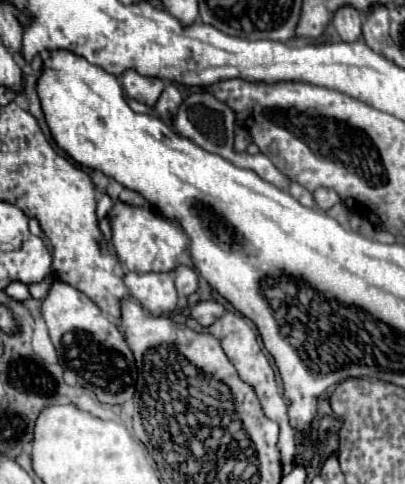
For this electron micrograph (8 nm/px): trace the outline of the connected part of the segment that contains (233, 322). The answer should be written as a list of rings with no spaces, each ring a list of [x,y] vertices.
[[[225,312],[221,318],[217,318],[211,326],[201,326],[195,318],[187,318],[187,326],[193,328],[195,332],[209,332],[213,336],[217,336],[217,340],[221,340],[221,346],[223,346],[223,352],[225,356],[229,356],[229,362],[235,366],[235,370],[239,372],[241,380],[245,380],[249,386],[253,386],[259,402],[261,402],[261,408],[265,412],[265,416],[273,422],[279,424],[279,442],[277,442],[277,448],[279,448],[279,454],[281,454],[281,462],[283,464],[289,464],[293,462],[293,456],[295,456],[295,450],[297,450],[297,442],[295,442],[295,430],[291,428],[289,424],[289,414],[287,414],[287,406],[289,402],[285,400],[285,396],[281,394],[281,388],[277,384],[277,378],[275,378],[275,370],[267,358],[267,354],[263,352],[261,344],[257,342],[257,334],[255,330],[243,320],[243,316],[239,314],[233,314],[233,312]]]

